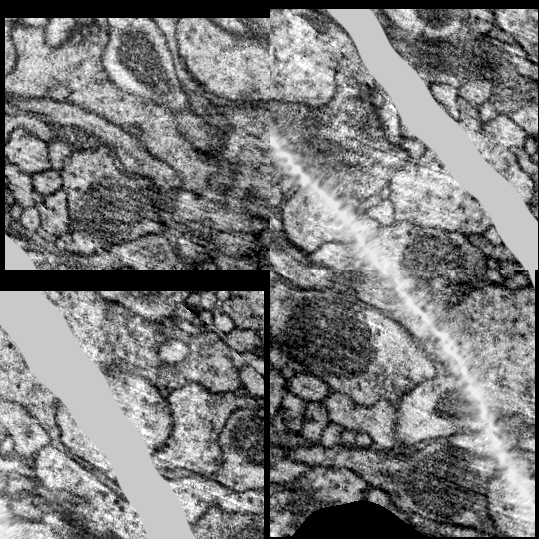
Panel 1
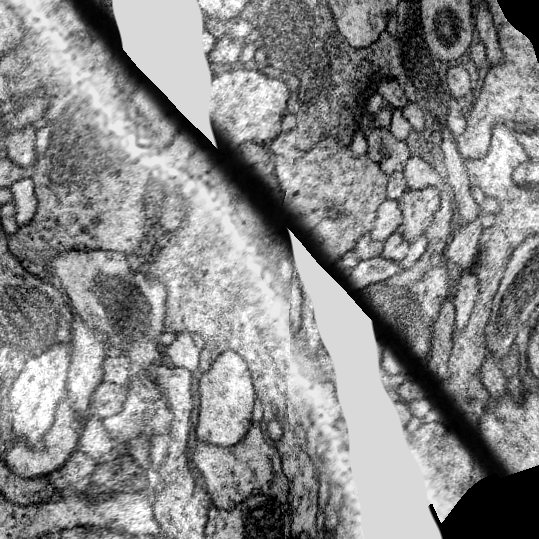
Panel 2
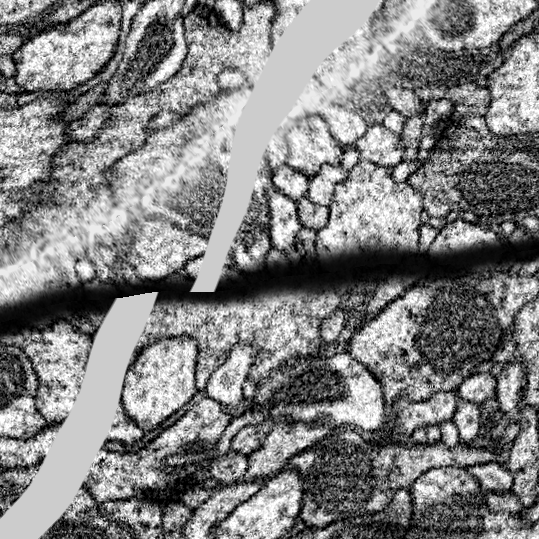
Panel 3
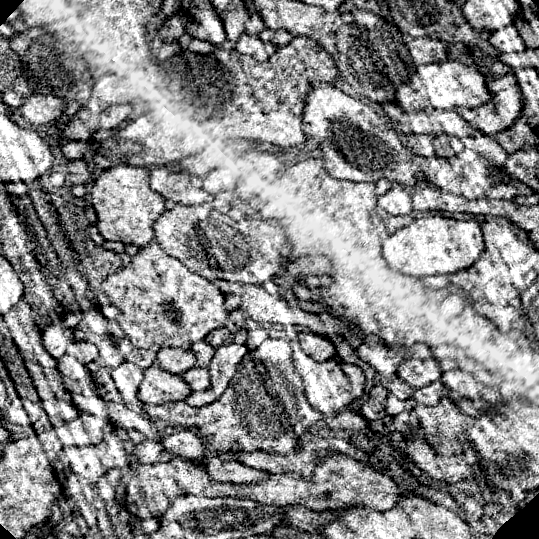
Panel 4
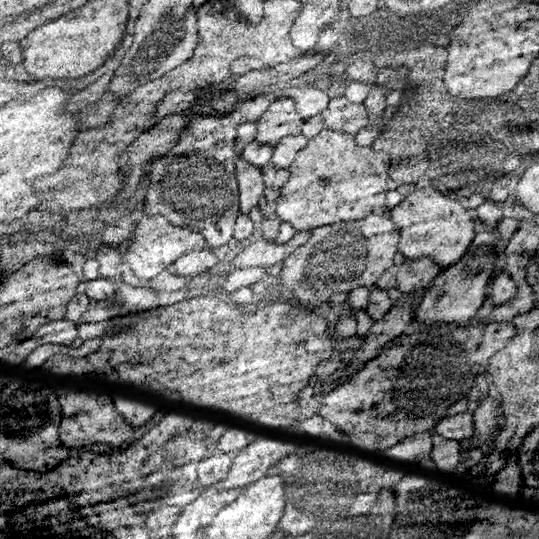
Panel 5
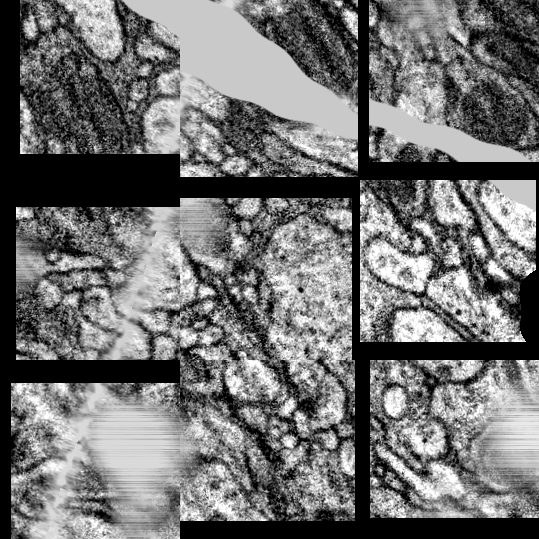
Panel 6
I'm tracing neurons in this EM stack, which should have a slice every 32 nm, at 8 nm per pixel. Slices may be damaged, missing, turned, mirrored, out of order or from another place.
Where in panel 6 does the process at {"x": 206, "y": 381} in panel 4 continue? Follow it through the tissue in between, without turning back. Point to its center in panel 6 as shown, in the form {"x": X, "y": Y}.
{"x": 164, "y": 347}

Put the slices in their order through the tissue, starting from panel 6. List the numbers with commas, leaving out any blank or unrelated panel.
6, 1, 3, 5, 2, 4

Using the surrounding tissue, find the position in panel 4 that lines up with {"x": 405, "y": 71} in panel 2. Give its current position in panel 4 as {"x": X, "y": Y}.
{"x": 29, "y": 351}

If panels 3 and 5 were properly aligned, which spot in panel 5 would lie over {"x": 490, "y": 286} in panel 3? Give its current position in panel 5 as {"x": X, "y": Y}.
{"x": 466, "y": 332}

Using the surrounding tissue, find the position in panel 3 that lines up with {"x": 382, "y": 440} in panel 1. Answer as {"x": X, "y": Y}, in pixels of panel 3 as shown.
{"x": 401, "y": 435}

